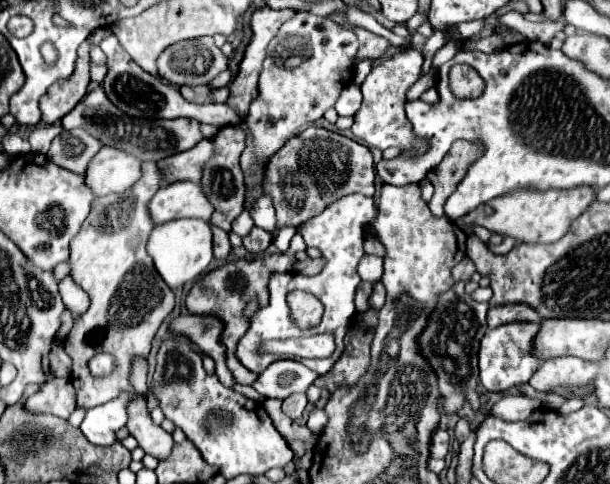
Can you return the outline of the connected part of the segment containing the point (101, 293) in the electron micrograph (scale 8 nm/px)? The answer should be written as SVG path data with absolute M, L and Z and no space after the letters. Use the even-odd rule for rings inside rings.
M146 161L142 165L140 181L124 195L104 195L94 199L92 211L84 221L80 233L70 243L72 279L88 293L90 309L74 323L64 345L74 361L72 385L76 390L76 403L80 409L92 409L116 399L120 393L128 393L132 399L128 403L128 431L144 449L144 453L166 459L172 451L172 435L150 419L146 397L140 397L130 383L132 359L148 357L152 349L152 339L158 327L174 309L174 293L158 275L148 251L146 241L154 229L154 221L148 213L148 203L152 195L160 189L162 171L156 163ZM96 353L110 353L116 359L116 371L110 377L94 379L88 371L88 361Z

